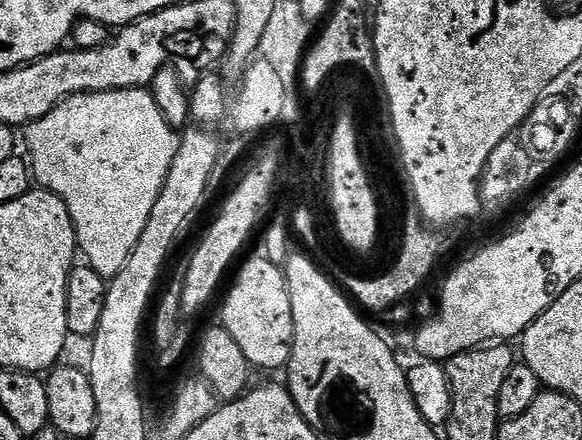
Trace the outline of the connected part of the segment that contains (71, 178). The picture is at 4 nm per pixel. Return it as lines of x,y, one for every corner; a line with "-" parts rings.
145,88
107,90
64,98
55,109
47,112
47,116
30,122
23,130
23,146
29,149
27,158
36,185
50,190
67,204
77,245
83,258
85,254
84,261
107,280
119,273
123,264
127,264
127,256
131,256
135,244
139,244
139,236
143,236
143,228
147,228
159,192
163,192
171,160
175,160
180,143
178,131
167,122
152,93

